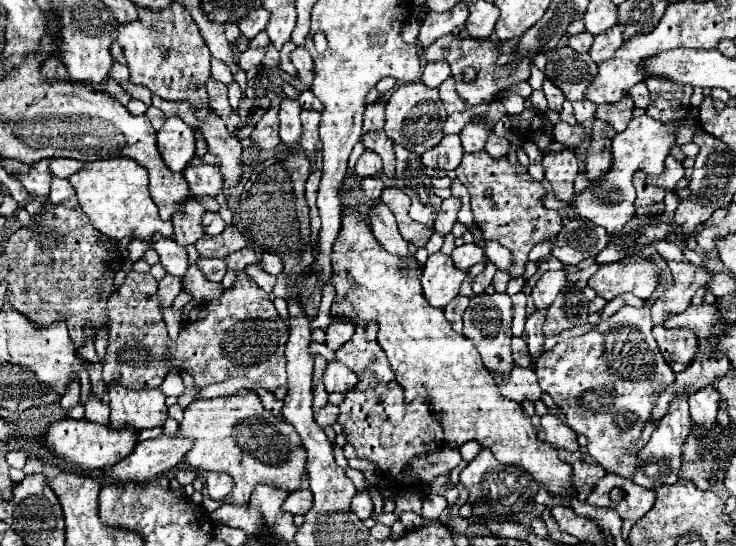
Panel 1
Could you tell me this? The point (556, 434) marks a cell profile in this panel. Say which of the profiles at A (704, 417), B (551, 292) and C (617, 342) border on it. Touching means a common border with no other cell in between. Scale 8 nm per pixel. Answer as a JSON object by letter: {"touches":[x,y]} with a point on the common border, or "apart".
{"A":"apart","B":"apart","C":{"touches":[570,427]}}

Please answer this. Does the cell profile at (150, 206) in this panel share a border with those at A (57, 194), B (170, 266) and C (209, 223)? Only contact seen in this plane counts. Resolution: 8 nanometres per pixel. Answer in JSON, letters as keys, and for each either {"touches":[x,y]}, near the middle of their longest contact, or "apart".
{"A":{"touches":[72,187]},"B":{"touches":[161,235]},"C":"apart"}

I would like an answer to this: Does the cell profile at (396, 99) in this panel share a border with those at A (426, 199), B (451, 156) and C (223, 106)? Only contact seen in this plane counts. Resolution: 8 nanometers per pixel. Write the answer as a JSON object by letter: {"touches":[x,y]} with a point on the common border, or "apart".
{"A":{"touches":[406,149]},"B":{"touches":[433,146]},"C":"apart"}

